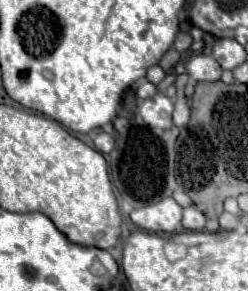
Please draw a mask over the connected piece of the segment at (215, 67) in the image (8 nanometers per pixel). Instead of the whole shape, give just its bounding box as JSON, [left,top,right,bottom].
[186,53,222,81]

